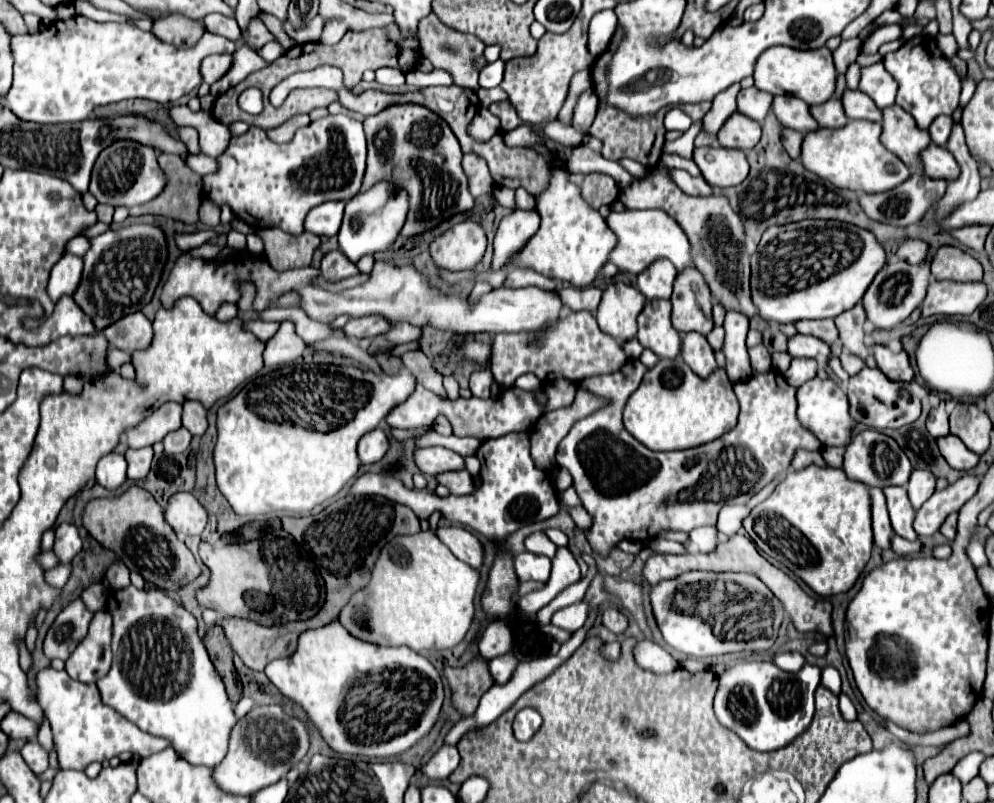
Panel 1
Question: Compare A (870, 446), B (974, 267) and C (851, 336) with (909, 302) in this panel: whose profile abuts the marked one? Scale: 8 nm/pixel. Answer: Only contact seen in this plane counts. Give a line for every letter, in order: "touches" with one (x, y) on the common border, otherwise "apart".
A: apart
B: touches (930, 266)
C: touches (864, 312)

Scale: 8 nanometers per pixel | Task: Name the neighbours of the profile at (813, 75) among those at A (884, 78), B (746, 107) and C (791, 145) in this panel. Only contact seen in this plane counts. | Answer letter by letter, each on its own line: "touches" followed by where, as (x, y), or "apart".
A: apart
B: touches (763, 90)
C: apart

